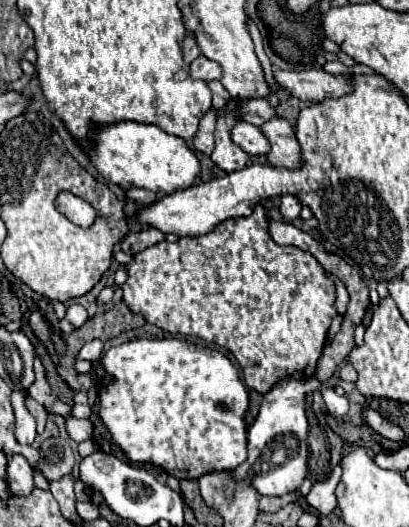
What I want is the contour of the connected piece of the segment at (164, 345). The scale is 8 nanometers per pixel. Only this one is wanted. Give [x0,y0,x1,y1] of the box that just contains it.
[99,339,249,479]

